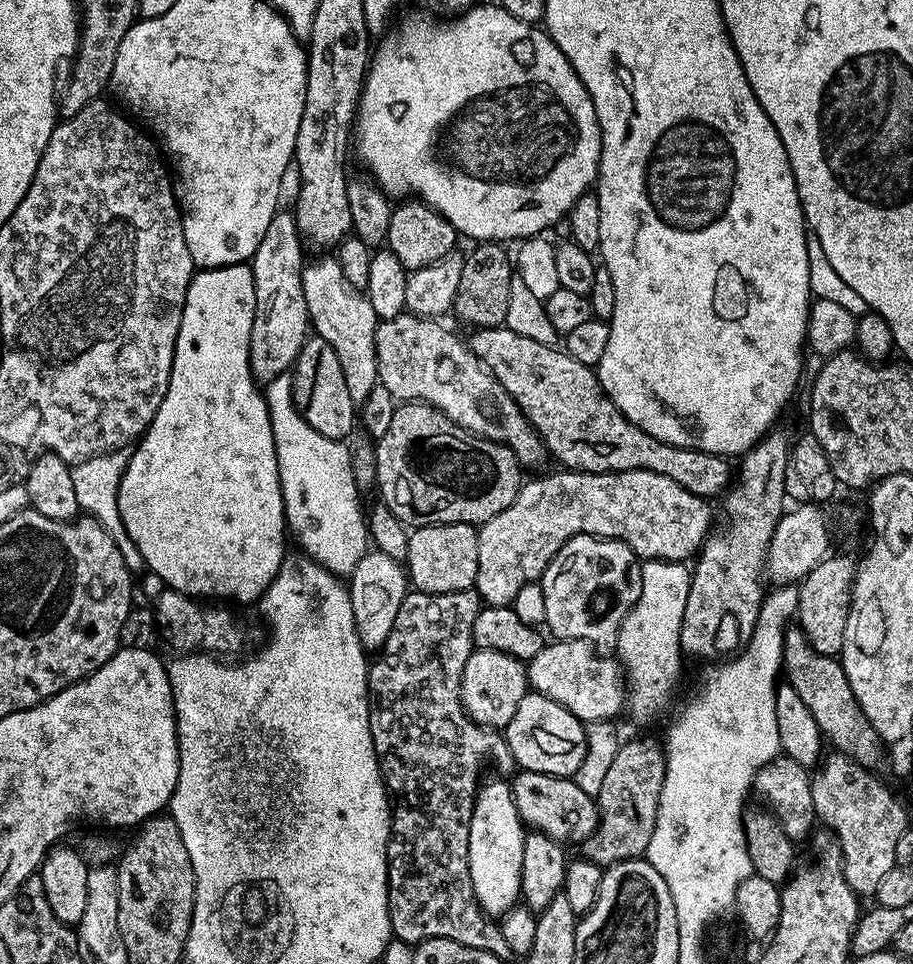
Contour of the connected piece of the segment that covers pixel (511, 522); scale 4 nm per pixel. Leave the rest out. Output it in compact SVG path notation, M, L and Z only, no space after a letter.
M559 470L553 476L540 476L537 480L525 479L520 492L502 514L479 525L478 574L474 585L485 605L503 608L522 586L539 581L548 563L575 536L601 536L607 540L621 540L641 561L679 560L688 562L704 547L704 541L713 531L712 508L703 496L690 494L678 482L666 478L666 474L654 474L650 470L626 470L625 472L577 472Z

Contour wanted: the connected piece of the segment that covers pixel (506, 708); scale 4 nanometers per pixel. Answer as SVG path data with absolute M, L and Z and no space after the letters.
M476 648L470 658L466 658L466 670L462 670L460 697L466 714L476 724L503 730L510 718L514 718L518 702L522 702L522 698L528 695L529 691L525 661L489 648Z

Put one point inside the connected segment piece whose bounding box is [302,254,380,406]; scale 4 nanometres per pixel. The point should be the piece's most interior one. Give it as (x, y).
(341, 314)

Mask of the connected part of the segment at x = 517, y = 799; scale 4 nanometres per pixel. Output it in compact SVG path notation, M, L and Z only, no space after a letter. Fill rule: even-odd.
M520 770L511 777L510 783L514 806L518 806L520 820L529 829L576 846L583 845L584 840L594 834L600 821L600 812L596 808L594 797L586 794L576 784L575 779Z

